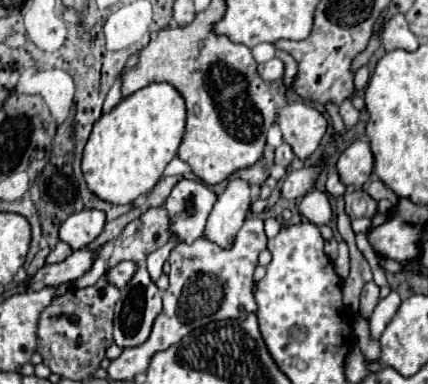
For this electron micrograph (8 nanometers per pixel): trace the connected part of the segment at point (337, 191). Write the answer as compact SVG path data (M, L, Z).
M330 171L328 181L326 181L326 193L332 197L338 197L338 195L344 195L344 189L346 189L346 185L342 183L338 171Z

